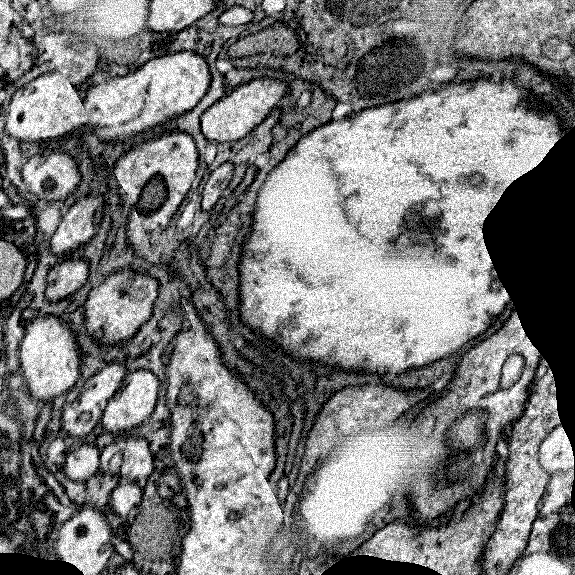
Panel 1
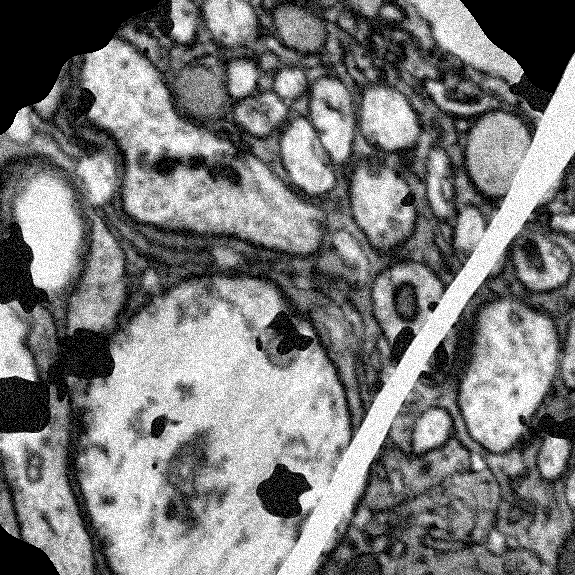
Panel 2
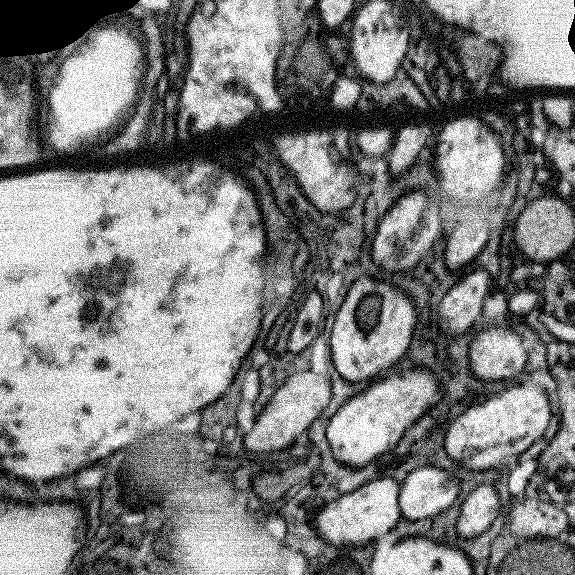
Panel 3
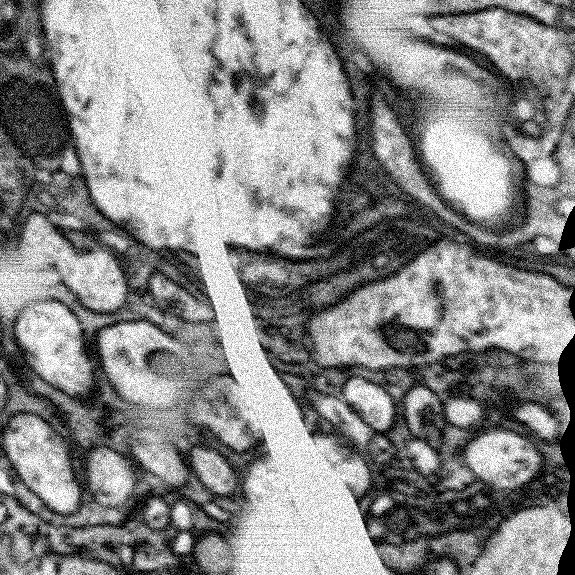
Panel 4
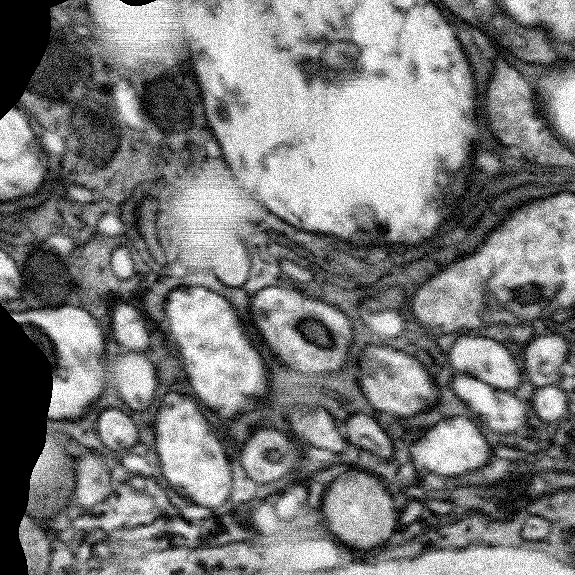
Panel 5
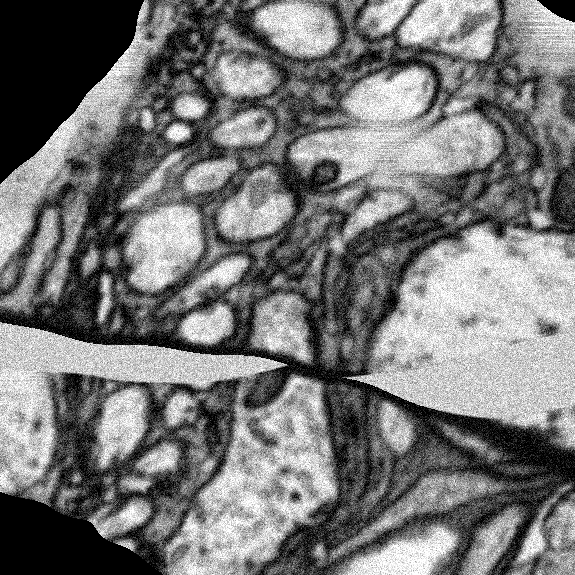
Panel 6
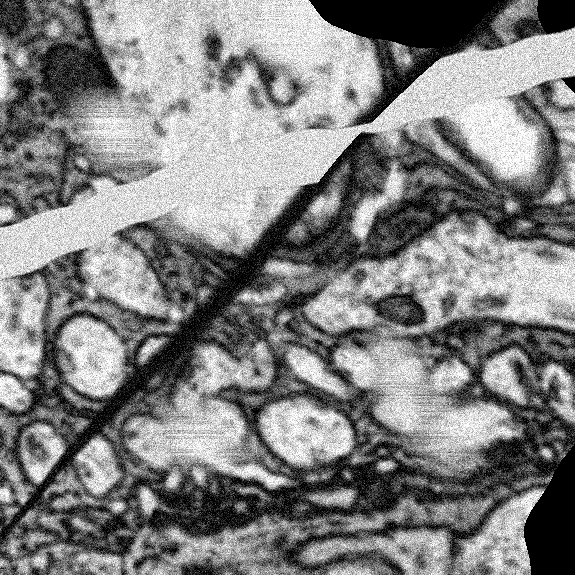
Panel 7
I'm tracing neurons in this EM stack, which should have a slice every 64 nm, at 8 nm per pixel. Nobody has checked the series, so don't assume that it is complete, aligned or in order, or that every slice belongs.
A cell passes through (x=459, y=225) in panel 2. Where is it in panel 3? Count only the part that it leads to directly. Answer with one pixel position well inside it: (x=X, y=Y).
(x=458, y=312)

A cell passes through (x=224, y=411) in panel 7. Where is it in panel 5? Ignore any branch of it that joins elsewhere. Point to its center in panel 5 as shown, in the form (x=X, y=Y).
(x=359, y=426)

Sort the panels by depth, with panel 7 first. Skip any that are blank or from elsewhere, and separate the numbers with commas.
7, 6, 4, 3, 1, 5, 2

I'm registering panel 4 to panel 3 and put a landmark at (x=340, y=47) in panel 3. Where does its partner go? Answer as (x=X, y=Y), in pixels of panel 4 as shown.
(x=515, y=425)

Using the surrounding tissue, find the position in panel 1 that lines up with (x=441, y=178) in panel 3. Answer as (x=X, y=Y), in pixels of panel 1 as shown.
(x=85, y=336)

